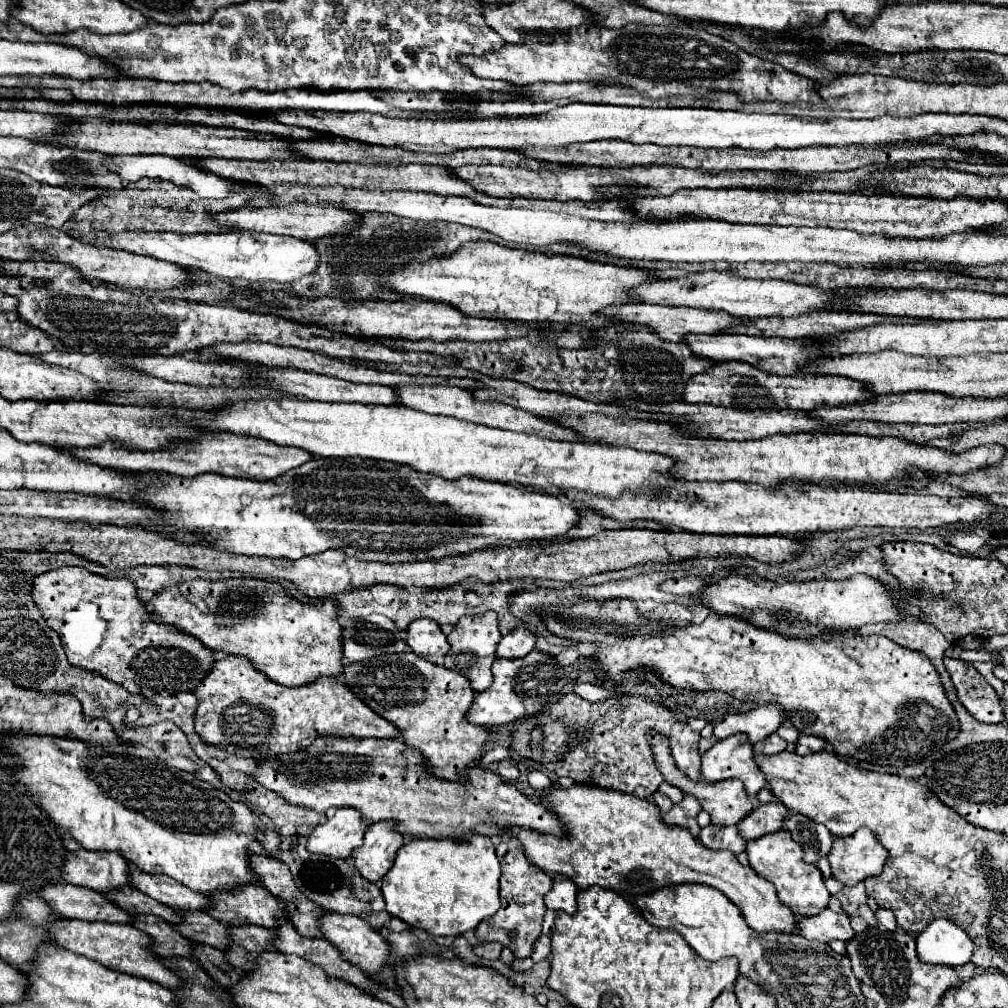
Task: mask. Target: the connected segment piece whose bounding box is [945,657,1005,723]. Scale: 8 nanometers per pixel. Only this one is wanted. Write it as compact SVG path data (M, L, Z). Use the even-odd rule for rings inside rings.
M945 657L945 667L959 693L963 707L981 723L1003 723L1003 705L995 689L983 679L983 675L961 659Z

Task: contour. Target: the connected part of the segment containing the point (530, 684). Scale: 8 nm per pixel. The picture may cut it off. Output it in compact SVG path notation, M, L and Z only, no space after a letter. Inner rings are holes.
M531 651L521 659L495 659L491 671L493 671L491 687L477 693L475 701L467 711L467 719L473 725L495 727L503 723L513 723L523 717L531 717L549 703L553 703L555 697L561 693L561 689L567 685L565 671L557 663L557 659L541 651Z

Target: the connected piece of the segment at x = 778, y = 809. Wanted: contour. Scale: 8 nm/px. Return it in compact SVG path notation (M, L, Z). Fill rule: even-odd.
M767 803L767 805L759 805L753 815L749 815L747 819L743 819L737 829L741 831L741 835L749 841L749 839L757 839L763 837L767 833L779 831L783 829L783 819L785 815L789 815L789 809L783 803Z

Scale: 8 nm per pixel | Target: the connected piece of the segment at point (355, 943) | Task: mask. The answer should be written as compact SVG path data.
M325 911L319 919L319 929L321 929L321 937L327 939L345 961L349 961L351 965L359 967L363 973L373 975L377 971L381 971L381 967L385 965L387 957L389 957L389 945L383 941L383 937L371 929L371 925L367 921L363 921L361 917L355 915L341 915L341 913L329 913Z

